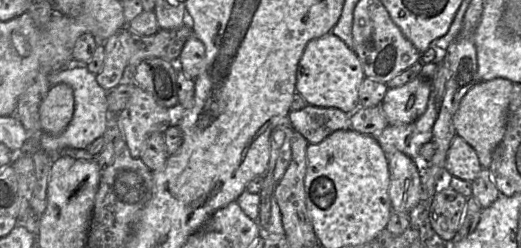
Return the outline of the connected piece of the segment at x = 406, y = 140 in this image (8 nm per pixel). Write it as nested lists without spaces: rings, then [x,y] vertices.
[[[432,91],[426,111],[416,121],[404,125],[389,125],[379,132],[375,138],[388,160],[397,151],[403,152],[413,160],[420,158],[422,146],[433,140],[433,128],[438,115]]]

